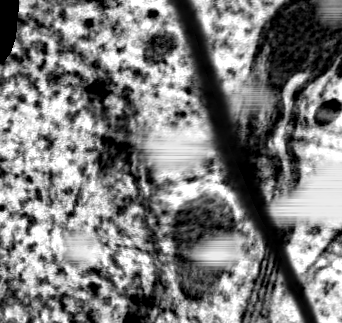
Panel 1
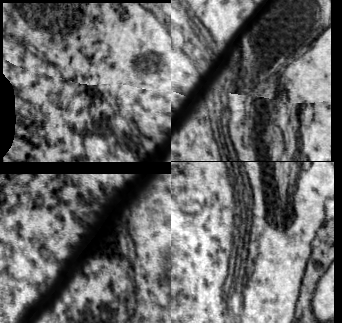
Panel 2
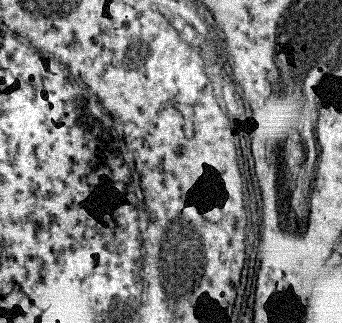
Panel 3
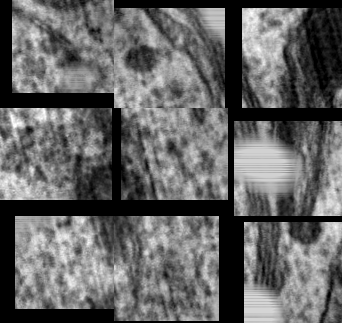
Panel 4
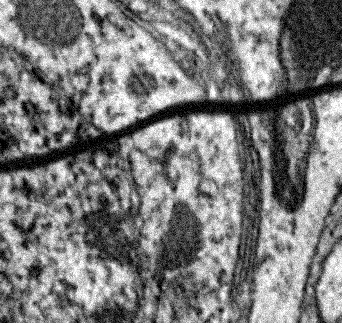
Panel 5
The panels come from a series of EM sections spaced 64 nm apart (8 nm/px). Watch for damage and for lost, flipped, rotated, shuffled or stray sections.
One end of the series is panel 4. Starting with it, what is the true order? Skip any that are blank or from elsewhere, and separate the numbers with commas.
4, 2, 5, 3, 1

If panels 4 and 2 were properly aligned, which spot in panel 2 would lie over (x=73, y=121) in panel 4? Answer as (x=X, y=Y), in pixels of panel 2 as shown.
(x=108, y=154)

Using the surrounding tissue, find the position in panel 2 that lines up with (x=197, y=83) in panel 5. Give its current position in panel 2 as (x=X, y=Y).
(x=187, y=58)

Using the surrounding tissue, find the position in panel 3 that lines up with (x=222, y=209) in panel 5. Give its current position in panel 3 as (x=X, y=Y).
(x=224, y=237)

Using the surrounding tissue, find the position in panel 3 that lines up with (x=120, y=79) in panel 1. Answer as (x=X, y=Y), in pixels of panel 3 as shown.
(x=98, y=89)

